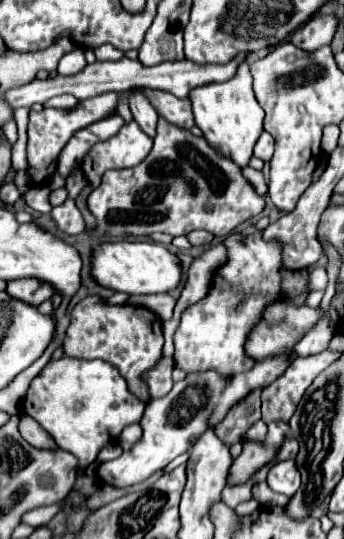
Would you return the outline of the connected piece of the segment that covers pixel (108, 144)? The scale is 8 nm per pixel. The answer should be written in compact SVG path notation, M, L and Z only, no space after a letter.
M136 121L124 125L118 135L110 137L94 145L94 149L86 155L86 163L92 163L90 169L84 169L90 187L96 189L100 185L102 175L108 169L128 169L142 163L152 149L152 139L140 131Z

